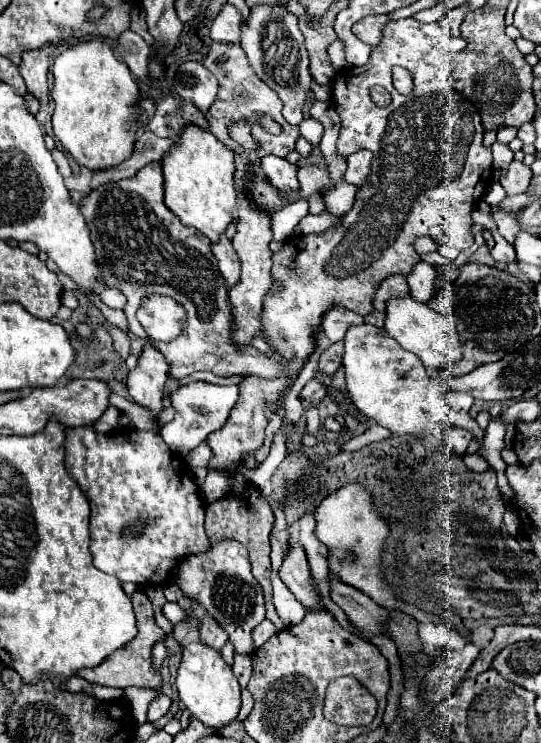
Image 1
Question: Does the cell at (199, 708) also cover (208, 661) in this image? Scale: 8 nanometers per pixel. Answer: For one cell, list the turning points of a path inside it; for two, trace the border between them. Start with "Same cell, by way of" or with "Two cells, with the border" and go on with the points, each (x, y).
Same cell, by way of (206, 685)

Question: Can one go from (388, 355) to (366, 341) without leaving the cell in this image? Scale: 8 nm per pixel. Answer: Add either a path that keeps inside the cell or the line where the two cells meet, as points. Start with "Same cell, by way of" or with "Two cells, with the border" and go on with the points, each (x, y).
Same cell, by way of (375, 353)

